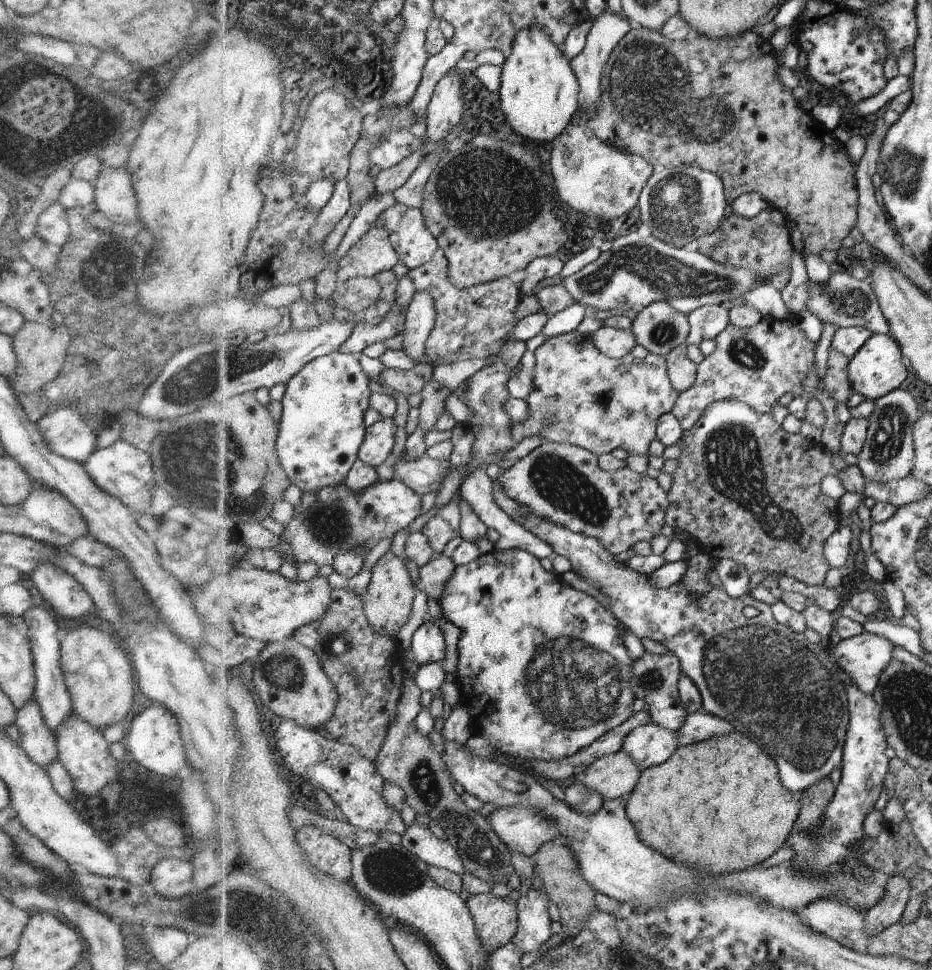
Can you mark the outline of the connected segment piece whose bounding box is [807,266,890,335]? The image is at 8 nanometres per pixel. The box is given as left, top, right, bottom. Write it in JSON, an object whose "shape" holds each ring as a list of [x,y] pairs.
{"shape":[[[834,266],[832,276],[826,284],[817,285],[811,282],[807,310],[814,313],[823,323],[834,323],[839,327],[864,327],[872,334],[887,335],[890,332],[889,321],[883,312],[880,312],[878,301],[870,278],[856,280],[851,272],[840,272],[840,268]]]}

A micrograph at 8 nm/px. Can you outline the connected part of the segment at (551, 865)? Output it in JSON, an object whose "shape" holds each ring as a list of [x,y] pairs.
{"shape":[[[560,840],[546,841],[530,856],[533,862],[534,876],[541,883],[540,889],[546,892],[561,914],[562,923],[574,930],[582,930],[589,912],[595,908],[595,890],[581,877],[578,865],[571,850]]]}

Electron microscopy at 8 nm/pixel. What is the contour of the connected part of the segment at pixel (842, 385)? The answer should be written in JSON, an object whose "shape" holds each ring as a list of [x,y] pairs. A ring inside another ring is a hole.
{"shape":[[[831,349],[827,360],[828,369],[823,378],[825,389],[830,396],[838,402],[846,402],[853,392],[849,378],[848,366],[849,358],[842,352]]]}

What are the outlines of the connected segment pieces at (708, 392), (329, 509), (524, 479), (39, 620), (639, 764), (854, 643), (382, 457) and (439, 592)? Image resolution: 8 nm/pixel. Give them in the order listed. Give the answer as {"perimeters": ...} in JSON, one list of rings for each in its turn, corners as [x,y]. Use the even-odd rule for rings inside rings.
{"perimeters":[[[[762,318],[750,328],[738,328],[737,325],[729,325],[715,338],[716,349],[712,354],[697,365],[696,380],[687,391],[680,393],[676,406],[671,413],[677,417],[681,427],[688,432],[694,427],[709,406],[714,402],[724,399],[736,399],[744,404],[749,404],[756,412],[770,413],[770,408],[784,396],[793,394],[798,398],[805,391],[805,378],[814,370],[817,343],[810,340],[806,333],[798,328],[796,322],[790,320],[774,319],[770,322],[769,318]]],[[[394,478],[391,481],[378,481],[362,492],[353,491],[348,486],[327,486],[319,491],[305,491],[304,498],[300,504],[294,506],[295,515],[286,524],[286,531],[282,539],[290,544],[293,550],[293,558],[297,562],[315,562],[318,566],[334,566],[337,558],[346,553],[367,553],[373,549],[381,540],[391,540],[404,528],[410,528],[420,517],[424,508],[422,495],[418,494],[410,484]]],[[[543,442],[527,456],[517,461],[499,477],[500,486],[508,498],[527,507],[542,519],[553,522],[573,533],[599,540],[615,558],[624,557],[626,551],[638,541],[650,542],[661,533],[670,501],[656,479],[646,473],[636,473],[624,467],[612,473],[600,469],[597,456],[588,449],[568,443]]],[[[33,606],[24,616],[29,628],[31,649],[35,658],[36,684],[35,699],[39,704],[46,726],[55,734],[62,725],[74,714],[70,694],[61,667],[61,634],[62,628],[56,626],[53,617],[41,607]]],[[[648,722],[631,730],[623,738],[622,750],[618,752],[630,757],[635,767],[642,772],[666,762],[677,748],[676,734]]],[[[869,632],[847,639],[833,639],[828,641],[828,645],[835,663],[847,676],[848,685],[856,685],[863,693],[871,694],[881,672],[893,658],[893,643]]],[[[394,417],[382,419],[378,424],[368,427],[367,437],[360,451],[360,459],[372,466],[382,466],[394,452],[398,424]]],[[[438,555],[426,566],[419,566],[419,578],[414,584],[417,587],[438,600],[442,600],[446,585],[458,568],[453,557]]]]}

